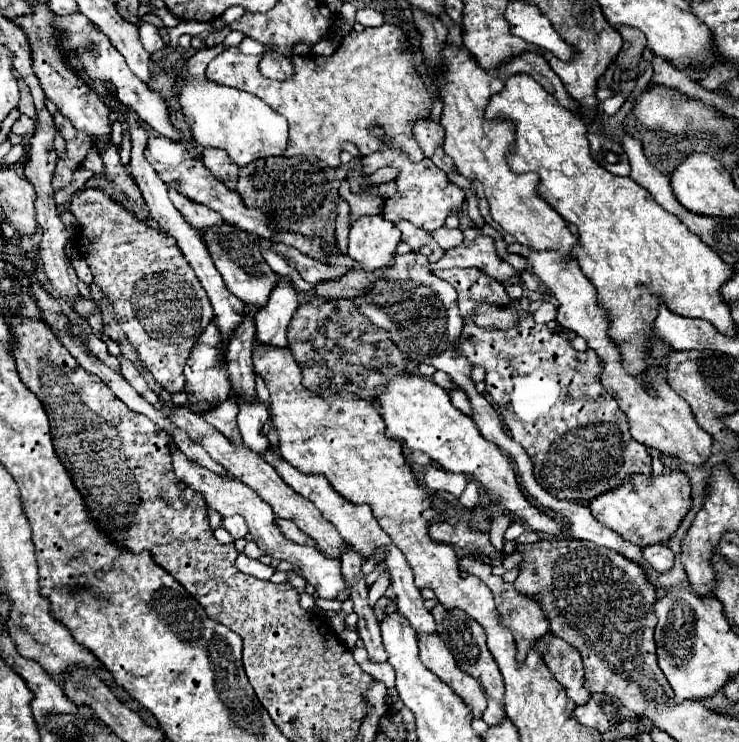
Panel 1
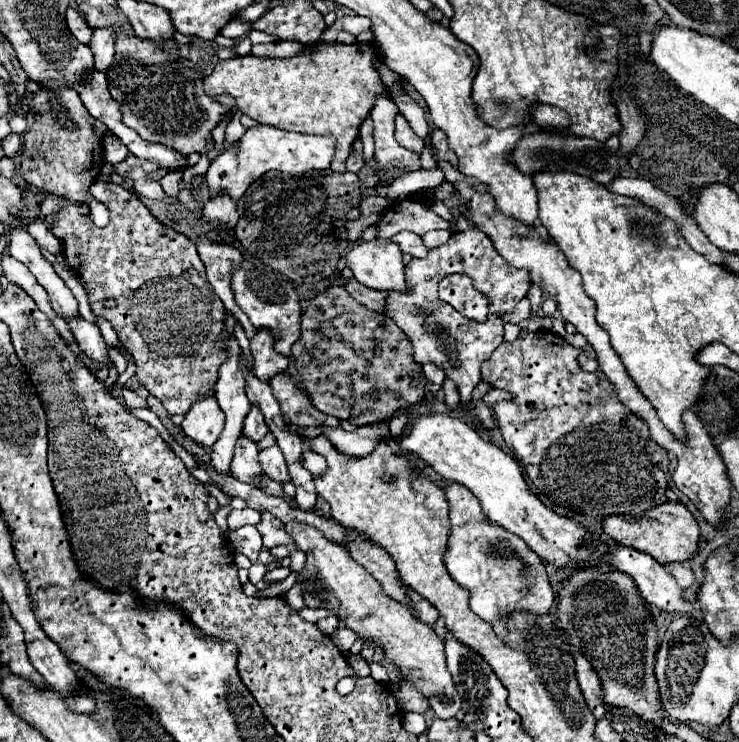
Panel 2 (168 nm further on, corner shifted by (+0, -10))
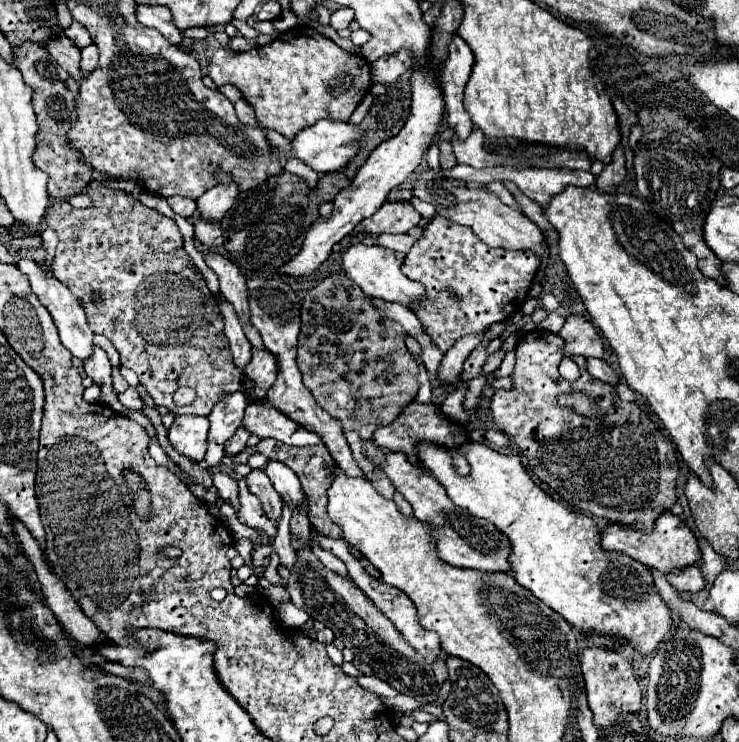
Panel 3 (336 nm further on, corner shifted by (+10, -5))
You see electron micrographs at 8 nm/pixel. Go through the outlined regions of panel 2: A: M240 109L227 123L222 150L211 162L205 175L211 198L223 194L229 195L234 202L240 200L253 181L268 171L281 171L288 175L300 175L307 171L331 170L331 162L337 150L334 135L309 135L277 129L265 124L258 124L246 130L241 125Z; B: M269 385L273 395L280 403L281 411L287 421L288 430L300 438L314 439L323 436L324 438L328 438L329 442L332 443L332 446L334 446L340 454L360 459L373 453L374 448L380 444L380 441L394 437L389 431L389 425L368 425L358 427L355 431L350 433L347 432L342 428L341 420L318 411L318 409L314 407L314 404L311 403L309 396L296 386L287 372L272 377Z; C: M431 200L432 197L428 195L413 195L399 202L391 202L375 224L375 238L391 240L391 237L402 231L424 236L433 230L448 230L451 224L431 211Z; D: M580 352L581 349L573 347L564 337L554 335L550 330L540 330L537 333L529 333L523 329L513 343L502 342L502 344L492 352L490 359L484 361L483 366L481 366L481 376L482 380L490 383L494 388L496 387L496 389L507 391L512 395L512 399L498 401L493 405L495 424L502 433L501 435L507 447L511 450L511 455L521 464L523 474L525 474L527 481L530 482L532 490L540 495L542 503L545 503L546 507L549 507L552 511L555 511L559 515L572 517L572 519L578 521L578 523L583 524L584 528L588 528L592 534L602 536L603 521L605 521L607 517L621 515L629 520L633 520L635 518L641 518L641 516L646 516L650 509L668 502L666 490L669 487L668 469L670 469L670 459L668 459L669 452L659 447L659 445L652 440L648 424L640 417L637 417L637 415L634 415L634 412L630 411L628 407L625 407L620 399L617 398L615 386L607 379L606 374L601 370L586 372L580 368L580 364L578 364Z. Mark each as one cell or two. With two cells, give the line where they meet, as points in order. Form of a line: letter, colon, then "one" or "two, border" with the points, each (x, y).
A: two, border (246, 130), (237, 141), (231, 142), (222, 153)
B: two, border (287, 422), (292, 422), (299, 426), (340, 426)
C: one
D: one

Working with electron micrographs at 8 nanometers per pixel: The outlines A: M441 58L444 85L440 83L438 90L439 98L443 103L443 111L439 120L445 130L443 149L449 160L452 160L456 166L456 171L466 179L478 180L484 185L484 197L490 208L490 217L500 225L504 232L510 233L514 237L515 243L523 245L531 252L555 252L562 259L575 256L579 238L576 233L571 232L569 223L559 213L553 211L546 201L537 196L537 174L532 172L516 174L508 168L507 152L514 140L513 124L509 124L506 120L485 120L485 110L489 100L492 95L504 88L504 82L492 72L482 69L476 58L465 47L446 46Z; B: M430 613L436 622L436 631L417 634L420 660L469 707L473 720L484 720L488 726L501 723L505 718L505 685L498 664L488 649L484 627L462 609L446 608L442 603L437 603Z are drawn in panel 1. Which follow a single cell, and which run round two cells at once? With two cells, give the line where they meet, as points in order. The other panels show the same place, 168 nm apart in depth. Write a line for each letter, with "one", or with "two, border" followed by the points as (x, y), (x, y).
A: one
B: two, border (436, 632), (457, 664), (480, 684), (486, 699), (481, 719)

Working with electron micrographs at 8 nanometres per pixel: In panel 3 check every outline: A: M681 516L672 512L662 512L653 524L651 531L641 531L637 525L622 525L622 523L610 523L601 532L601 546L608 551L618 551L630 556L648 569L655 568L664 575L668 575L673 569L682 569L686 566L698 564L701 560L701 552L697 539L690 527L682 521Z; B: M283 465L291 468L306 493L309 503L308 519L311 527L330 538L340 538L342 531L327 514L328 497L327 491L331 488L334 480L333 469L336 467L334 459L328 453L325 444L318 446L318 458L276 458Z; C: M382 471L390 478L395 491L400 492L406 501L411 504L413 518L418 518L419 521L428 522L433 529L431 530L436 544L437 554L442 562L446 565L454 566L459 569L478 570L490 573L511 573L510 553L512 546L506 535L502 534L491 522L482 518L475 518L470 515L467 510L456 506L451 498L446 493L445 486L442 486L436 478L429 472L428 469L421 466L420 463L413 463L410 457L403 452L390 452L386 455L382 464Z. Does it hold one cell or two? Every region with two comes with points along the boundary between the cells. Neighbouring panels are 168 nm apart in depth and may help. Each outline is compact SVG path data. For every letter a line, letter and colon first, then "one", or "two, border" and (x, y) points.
A: one
B: one
C: one

